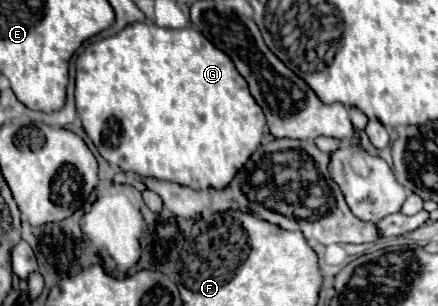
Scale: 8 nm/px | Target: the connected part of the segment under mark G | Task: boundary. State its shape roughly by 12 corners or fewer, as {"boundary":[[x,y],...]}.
{"boundary":[[196,28],[76,58],[88,138],[126,172],[226,188],[264,112]]}

